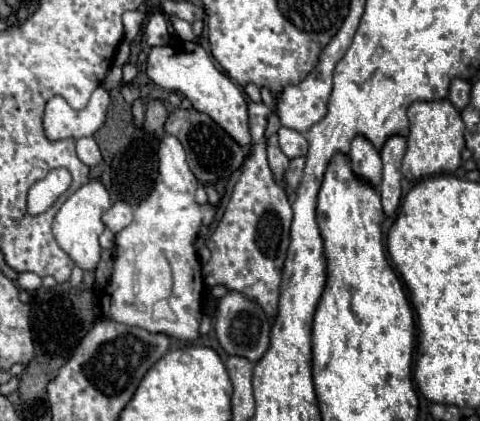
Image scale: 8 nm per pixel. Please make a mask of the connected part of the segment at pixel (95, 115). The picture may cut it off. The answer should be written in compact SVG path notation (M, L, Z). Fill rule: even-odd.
M99 85L87 107L81 111L75 111L67 105L67 101L61 95L55 95L49 99L45 107L45 117L43 117L43 127L49 139L65 139L65 137L89 137L95 131L99 131L105 125L105 113L109 107L109 91Z

